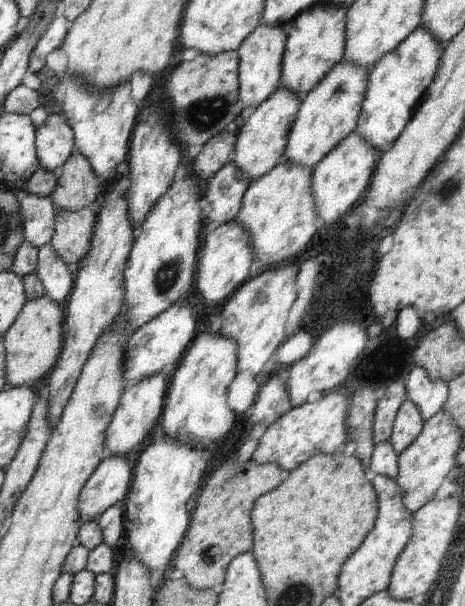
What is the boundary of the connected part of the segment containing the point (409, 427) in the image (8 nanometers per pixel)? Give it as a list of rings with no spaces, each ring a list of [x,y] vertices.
[[[407,399],[398,412],[390,443],[395,452],[403,454],[421,436],[426,422],[415,403]]]

